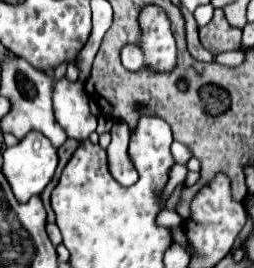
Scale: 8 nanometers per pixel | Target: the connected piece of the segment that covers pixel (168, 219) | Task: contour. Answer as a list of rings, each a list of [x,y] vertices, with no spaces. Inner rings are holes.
[[[163,210],[159,216],[157,216],[157,224],[161,226],[177,226],[177,228],[183,228],[183,218],[173,212],[173,210]]]

